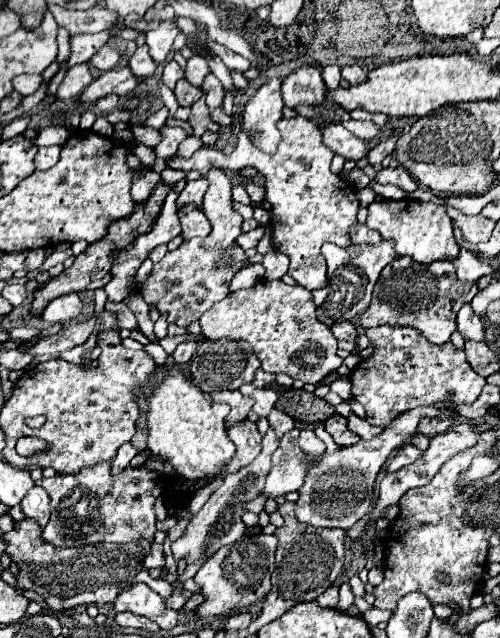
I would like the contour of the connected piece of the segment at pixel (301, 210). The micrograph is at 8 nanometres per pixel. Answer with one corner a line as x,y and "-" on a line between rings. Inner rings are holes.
297,116
293,120
281,120
279,124
281,142
277,154
269,156
257,148
253,148
249,136
239,134
239,142
231,154
224,155
212,147
203,146
189,159
175,155
166,160
167,168
182,170
185,173
197,171
206,175
212,167
241,170
247,166
257,168
267,178
267,200
273,210
271,232
273,246
291,258
289,276
297,280
299,286
307,290
317,290
325,286
327,264
321,256
321,246
325,242
337,244
341,248
351,246
349,230
357,224
357,190
349,186
347,180
341,180
337,174
329,170
333,160
333,150
323,144
321,126
315,122

